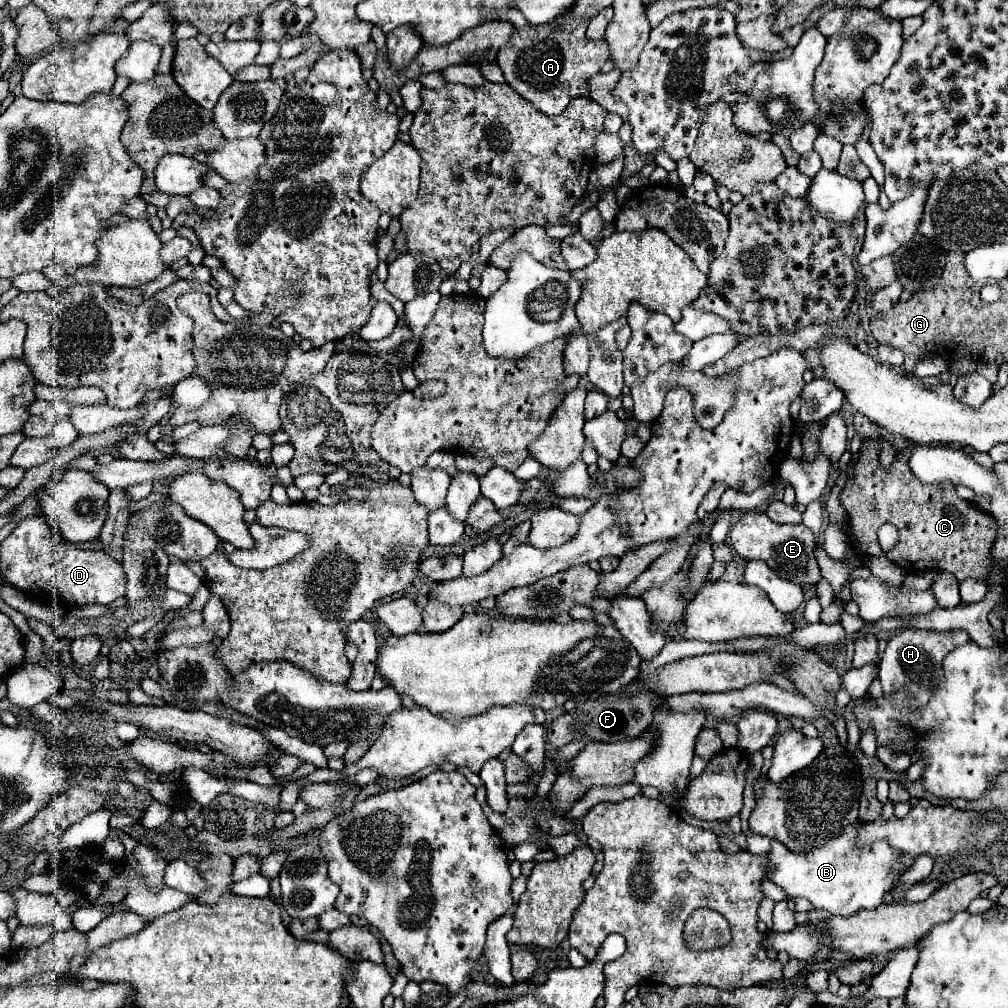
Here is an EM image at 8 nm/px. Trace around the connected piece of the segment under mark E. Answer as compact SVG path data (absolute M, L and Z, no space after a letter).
M743 512L729 532L733 548L745 560L763 560L777 576L799 586L811 586L821 580L817 560L813 554L815 538L805 524L777 524L765 512Z

